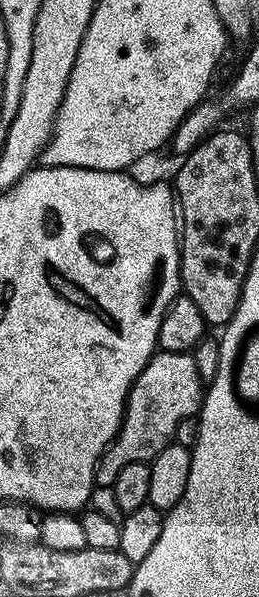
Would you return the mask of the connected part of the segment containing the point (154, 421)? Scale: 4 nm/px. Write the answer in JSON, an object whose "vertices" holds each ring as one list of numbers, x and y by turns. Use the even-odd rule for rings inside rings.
{"vertices":[[154,352,131,386,125,400,121,428,97,464,96,483,112,486,123,466,153,460,159,450,174,443,173,435,179,430,179,422,197,416,202,403,203,381,192,355,189,352]]}

